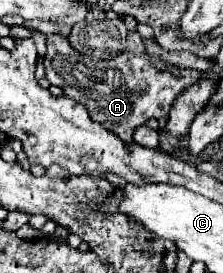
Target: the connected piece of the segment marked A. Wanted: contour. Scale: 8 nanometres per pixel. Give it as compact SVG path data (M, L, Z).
M133 32L127 38L127 48L113 60L91 60L71 48L69 40L61 34L47 36L47 54L45 54L45 76L51 84L61 86L65 96L71 96L79 104L89 110L91 120L99 122L107 130L115 132L121 140L133 140L133 128L141 126L147 118L157 118L167 122L169 110L175 98L197 84L205 72L181 68L181 66L165 66L165 70L151 64L145 52L145 40L139 32Z

